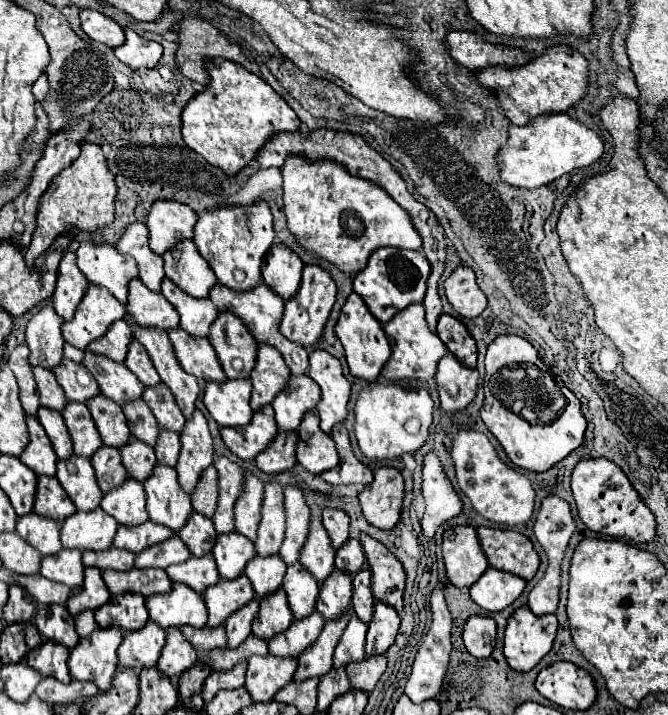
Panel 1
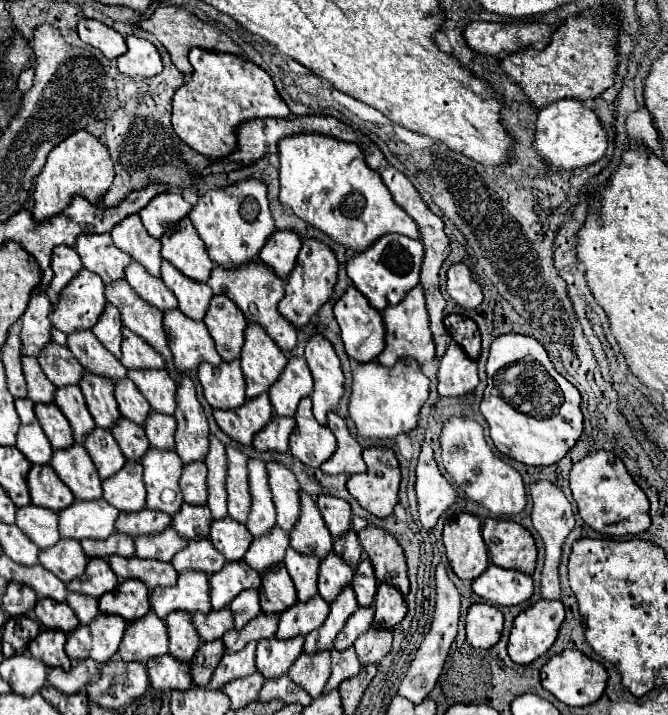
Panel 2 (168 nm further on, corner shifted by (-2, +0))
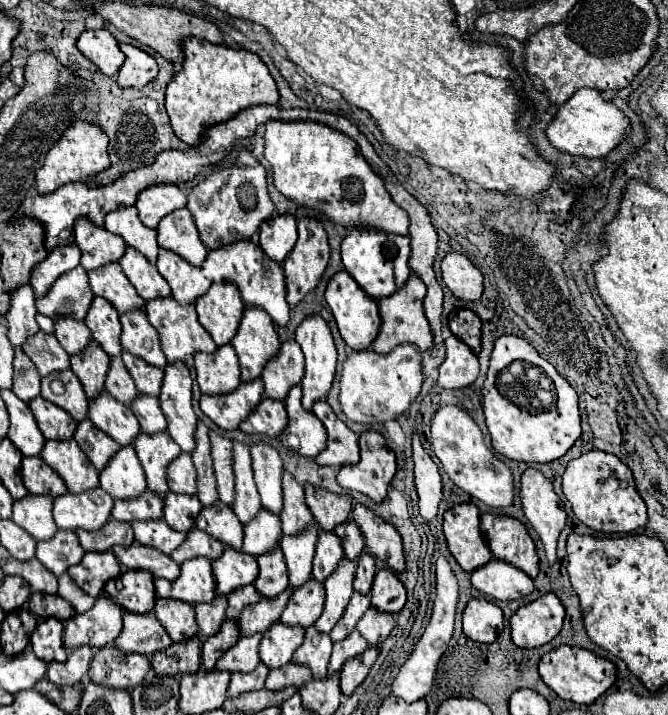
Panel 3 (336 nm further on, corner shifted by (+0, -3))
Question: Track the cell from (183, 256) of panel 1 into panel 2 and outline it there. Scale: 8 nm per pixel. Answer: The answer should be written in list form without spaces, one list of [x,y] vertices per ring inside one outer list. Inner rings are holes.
[[[188,218],[180,220],[172,230],[164,234],[162,258],[180,268],[180,274],[196,282],[206,282],[214,268],[210,256],[206,254],[204,242]]]

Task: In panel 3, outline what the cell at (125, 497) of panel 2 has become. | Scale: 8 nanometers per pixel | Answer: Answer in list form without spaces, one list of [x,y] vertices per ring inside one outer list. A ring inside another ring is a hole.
[[[120,447],[100,471],[100,487],[114,499],[132,499],[146,491],[144,469],[134,447]]]

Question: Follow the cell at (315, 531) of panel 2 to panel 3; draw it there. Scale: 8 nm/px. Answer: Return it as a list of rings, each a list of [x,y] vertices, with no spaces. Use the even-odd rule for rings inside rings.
[[[284,471],[282,475],[282,495],[284,495],[284,507],[280,513],[280,521],[284,535],[300,533],[306,525],[316,523],[304,501],[304,487],[288,471]]]

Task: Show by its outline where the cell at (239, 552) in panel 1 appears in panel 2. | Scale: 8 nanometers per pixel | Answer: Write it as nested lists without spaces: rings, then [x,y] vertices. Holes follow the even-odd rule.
[[[230,516],[222,520],[214,520],[210,526],[210,542],[214,548],[228,560],[228,562],[238,562],[244,558],[246,550],[252,544],[252,534],[248,528]]]

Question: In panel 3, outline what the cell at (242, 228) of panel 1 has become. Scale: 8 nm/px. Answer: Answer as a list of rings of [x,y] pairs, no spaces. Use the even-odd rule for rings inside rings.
[[[242,149],[236,165],[210,173],[188,193],[186,207],[194,215],[200,239],[206,249],[252,239],[252,235],[258,233],[260,223],[266,221],[274,211],[274,203],[268,195],[266,185],[266,169],[248,149]]]

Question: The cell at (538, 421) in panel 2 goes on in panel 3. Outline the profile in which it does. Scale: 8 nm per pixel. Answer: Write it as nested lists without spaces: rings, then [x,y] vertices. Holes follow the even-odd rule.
[[[502,335],[496,339],[488,377],[482,387],[482,407],[492,435],[492,447],[508,459],[550,463],[566,455],[580,437],[576,391],[522,337]]]

